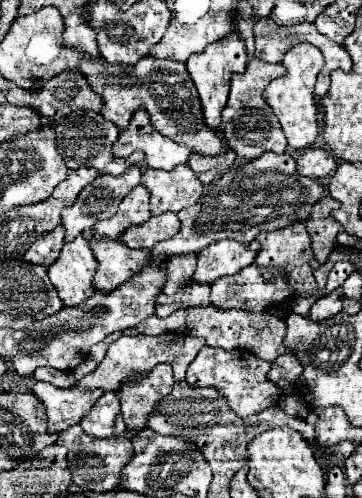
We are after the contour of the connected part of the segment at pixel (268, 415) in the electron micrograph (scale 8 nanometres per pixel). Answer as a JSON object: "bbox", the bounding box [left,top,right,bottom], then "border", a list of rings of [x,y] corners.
{"bbox":[146,381,314,477],"border":[[[186,381],[174,383],[174,389],[170,395],[162,397],[156,403],[154,415],[150,415],[146,427],[160,433],[160,435],[174,435],[180,439],[190,439],[190,443],[198,445],[198,451],[202,453],[220,453],[220,477],[232,477],[234,467],[236,471],[242,467],[242,461],[246,465],[246,445],[260,433],[272,429],[272,427],[292,427],[298,433],[302,433],[304,439],[314,441],[314,427],[310,427],[304,419],[290,417],[284,411],[280,411],[276,405],[268,407],[266,411],[258,413],[258,425],[250,425],[248,419],[242,419],[230,411],[230,405],[226,403],[224,395],[220,395],[214,387],[190,387]]]}

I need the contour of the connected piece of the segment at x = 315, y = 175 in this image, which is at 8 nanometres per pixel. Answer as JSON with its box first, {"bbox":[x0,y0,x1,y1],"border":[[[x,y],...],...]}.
{"bbox":[298,145,338,179],"border":[[[316,145],[308,147],[298,157],[298,173],[312,177],[312,179],[322,179],[322,177],[334,173],[336,167],[338,167],[338,161],[324,147],[316,147]]]}

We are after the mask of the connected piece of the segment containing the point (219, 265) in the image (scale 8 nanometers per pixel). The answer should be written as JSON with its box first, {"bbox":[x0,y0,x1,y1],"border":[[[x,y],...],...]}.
{"bbox":[194,239,258,285],"border":[[[232,239],[216,241],[198,253],[198,267],[194,279],[198,283],[212,285],[218,277],[236,275],[240,269],[252,265],[258,251],[258,241],[252,241],[248,245]]]}

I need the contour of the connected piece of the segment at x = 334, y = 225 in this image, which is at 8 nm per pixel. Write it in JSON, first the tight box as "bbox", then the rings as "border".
{"bbox":[306,217,340,263],"border":[[[326,217],[326,219],[308,219],[306,221],[306,229],[312,237],[312,251],[316,255],[316,259],[320,263],[328,261],[328,255],[334,249],[336,243],[336,235],[340,231],[340,223],[334,217]]]}

